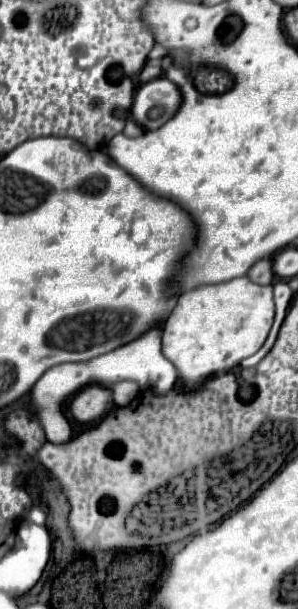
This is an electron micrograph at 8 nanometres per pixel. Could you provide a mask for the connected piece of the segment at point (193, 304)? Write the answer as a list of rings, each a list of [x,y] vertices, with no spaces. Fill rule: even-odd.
[[[238,277],[226,283],[216,285],[202,285],[192,291],[180,295],[176,309],[168,317],[162,333],[162,351],[164,355],[174,361],[180,381],[186,389],[196,389],[204,383],[210,375],[218,375],[230,371],[232,367],[240,365],[242,359],[254,355],[266,341],[270,327],[274,321],[274,301],[272,301],[272,285],[262,287],[252,283],[248,277]]]

